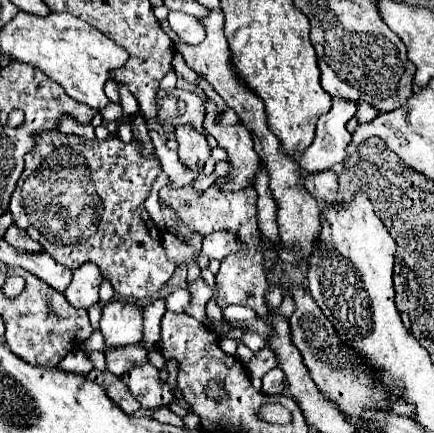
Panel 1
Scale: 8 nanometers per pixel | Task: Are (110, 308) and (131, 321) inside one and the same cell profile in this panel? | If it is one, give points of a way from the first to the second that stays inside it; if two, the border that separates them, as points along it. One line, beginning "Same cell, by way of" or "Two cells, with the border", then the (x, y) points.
Same cell, by way of (119, 316)

